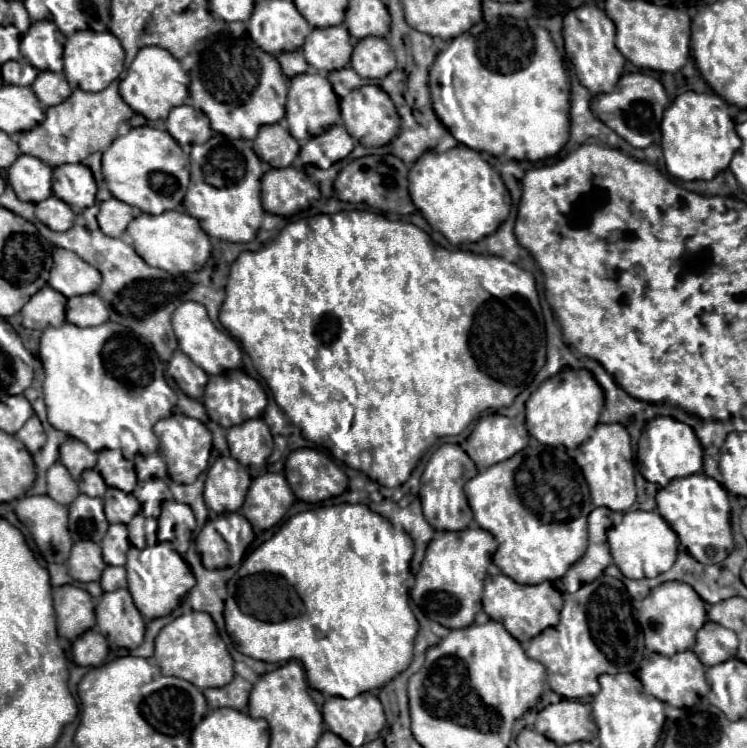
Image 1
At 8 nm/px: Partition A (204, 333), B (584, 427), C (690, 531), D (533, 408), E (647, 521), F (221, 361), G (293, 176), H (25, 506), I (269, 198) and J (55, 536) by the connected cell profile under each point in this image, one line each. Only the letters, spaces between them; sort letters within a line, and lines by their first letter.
A F
B D
C
E
G I
H J

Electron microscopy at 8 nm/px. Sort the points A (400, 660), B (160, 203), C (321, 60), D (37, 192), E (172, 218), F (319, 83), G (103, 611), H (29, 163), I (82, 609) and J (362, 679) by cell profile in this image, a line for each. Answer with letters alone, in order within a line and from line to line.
A J
B
C
D H
E
F
G
I

